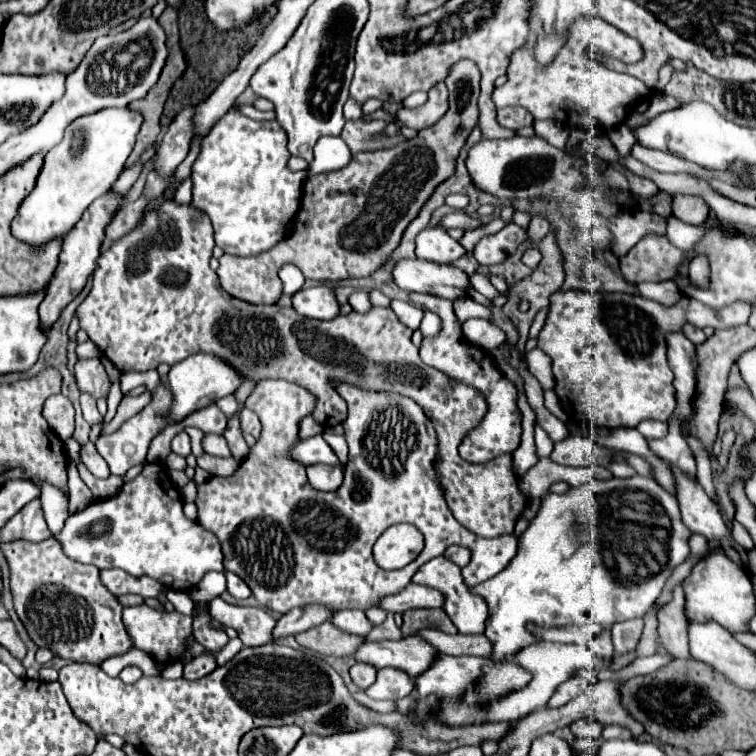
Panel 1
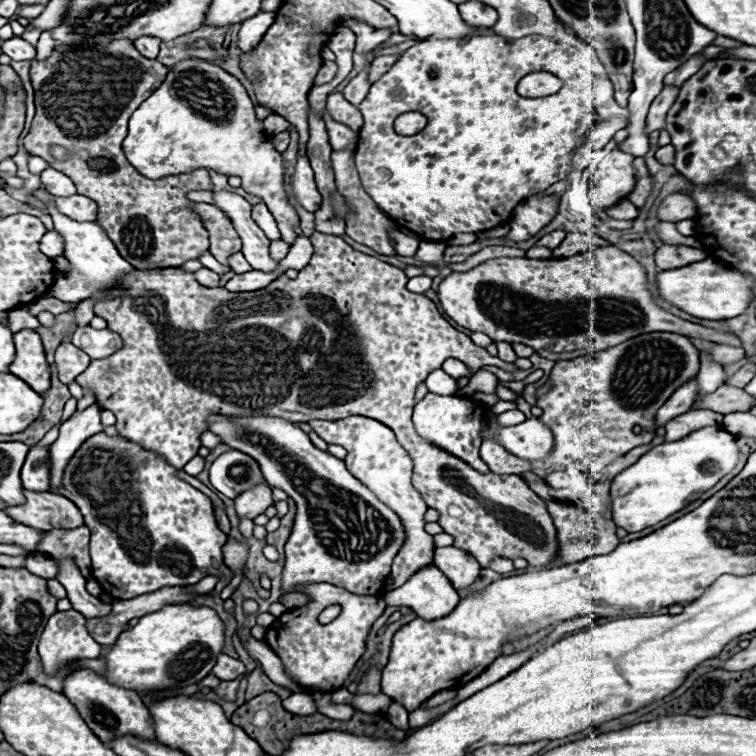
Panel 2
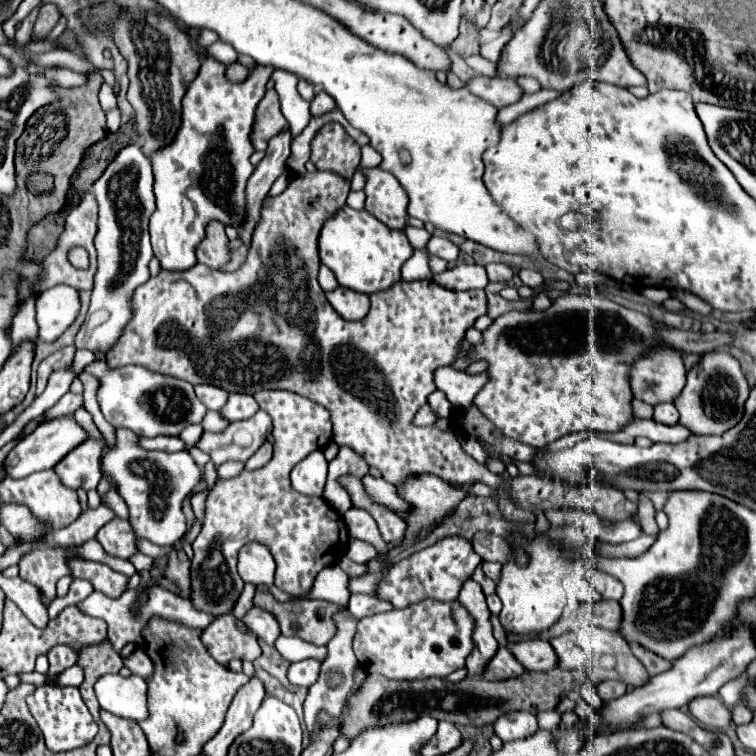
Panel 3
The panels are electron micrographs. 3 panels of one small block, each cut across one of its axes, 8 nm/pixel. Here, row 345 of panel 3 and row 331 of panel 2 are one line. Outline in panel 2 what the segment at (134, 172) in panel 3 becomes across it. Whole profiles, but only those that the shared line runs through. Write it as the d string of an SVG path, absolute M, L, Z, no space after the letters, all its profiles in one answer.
M92 326L76 328L76 332L72 334L72 344L82 348L90 358L110 356L110 354L118 352L124 346L122 338L116 332L112 332L108 328L96 330Z

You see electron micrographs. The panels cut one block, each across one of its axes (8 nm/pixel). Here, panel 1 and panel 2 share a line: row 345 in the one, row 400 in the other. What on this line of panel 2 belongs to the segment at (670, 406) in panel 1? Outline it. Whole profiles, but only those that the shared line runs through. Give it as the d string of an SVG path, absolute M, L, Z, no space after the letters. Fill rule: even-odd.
M656 332L656 334L640 334L602 352L578 356L574 360L558 360L548 378L550 390L542 394L536 404L544 410L544 414L540 416L542 424L546 424L546 428L554 434L552 450L570 450L574 454L570 464L586 468L594 460L610 464L622 454L630 452L632 448L652 442L652 438L656 436L654 434L656 410L670 398L674 390L678 390L682 384L694 378L694 372L698 372L698 354L700 352L686 336ZM636 426L644 430L636 434L634 432Z

